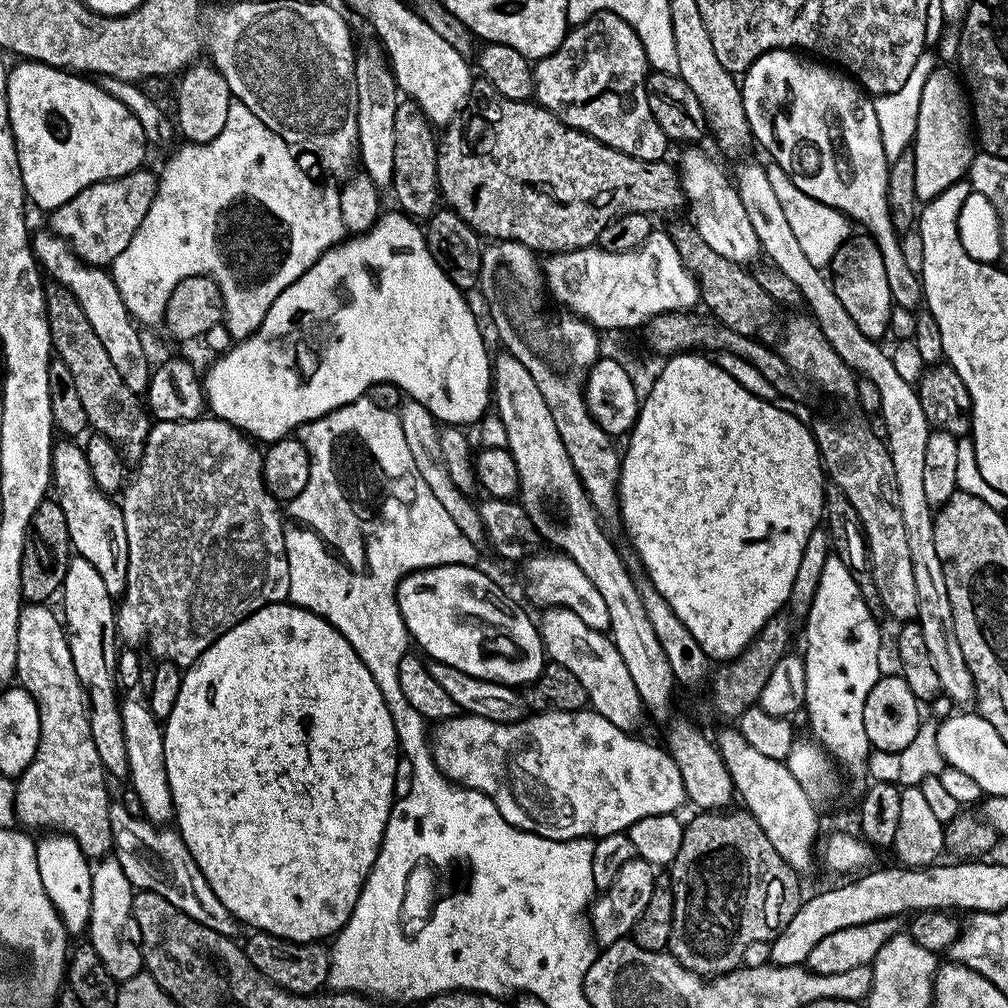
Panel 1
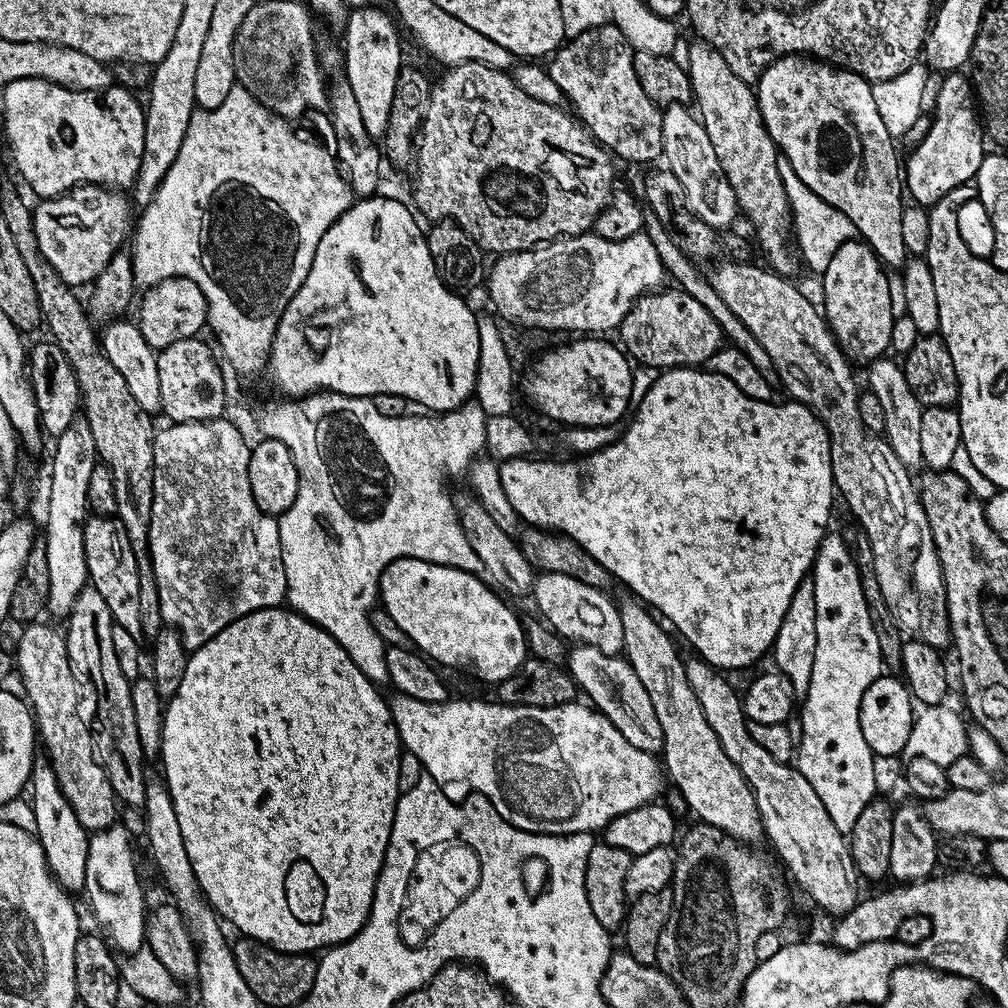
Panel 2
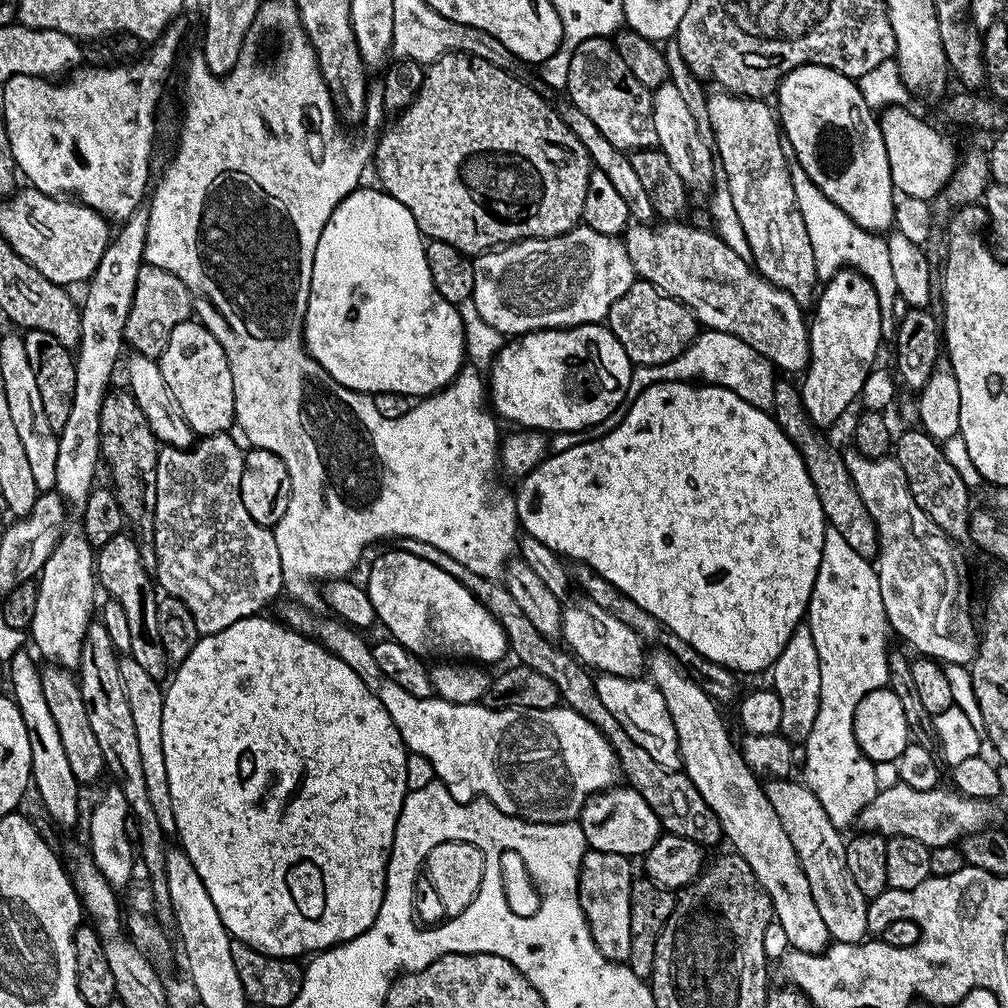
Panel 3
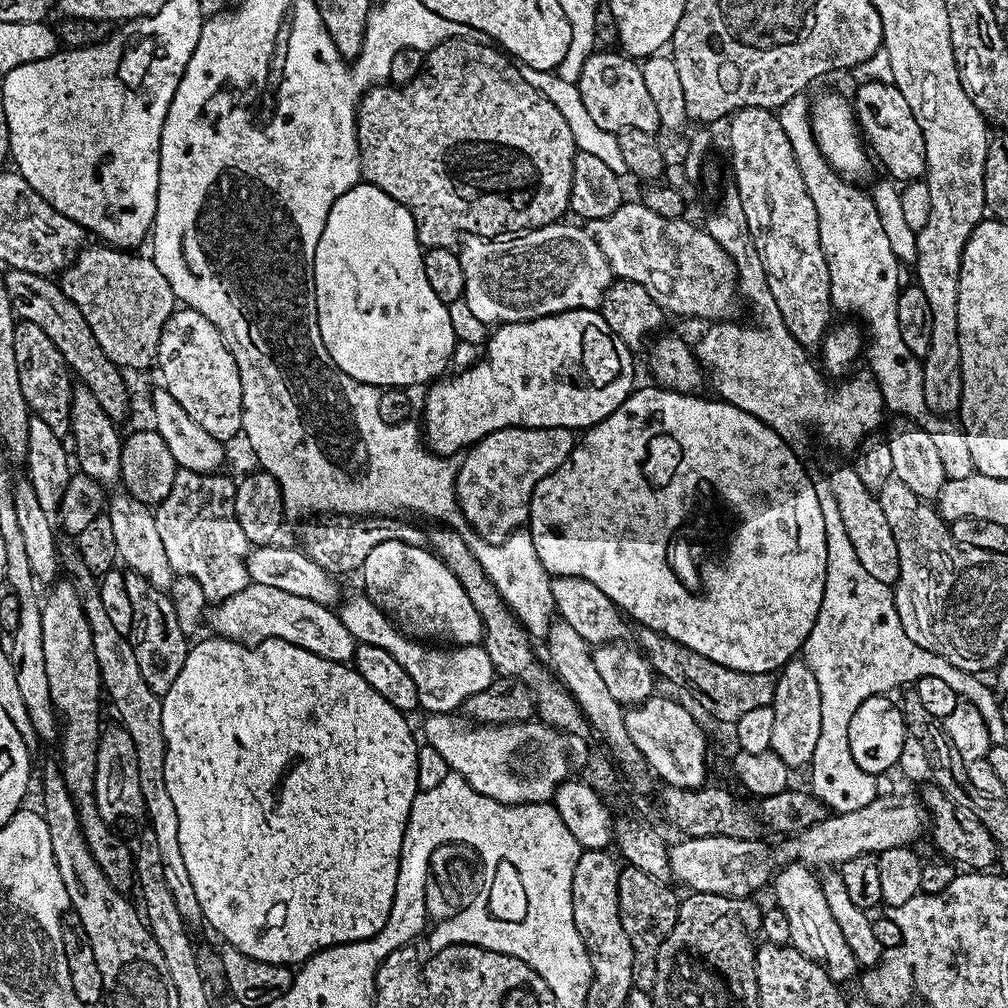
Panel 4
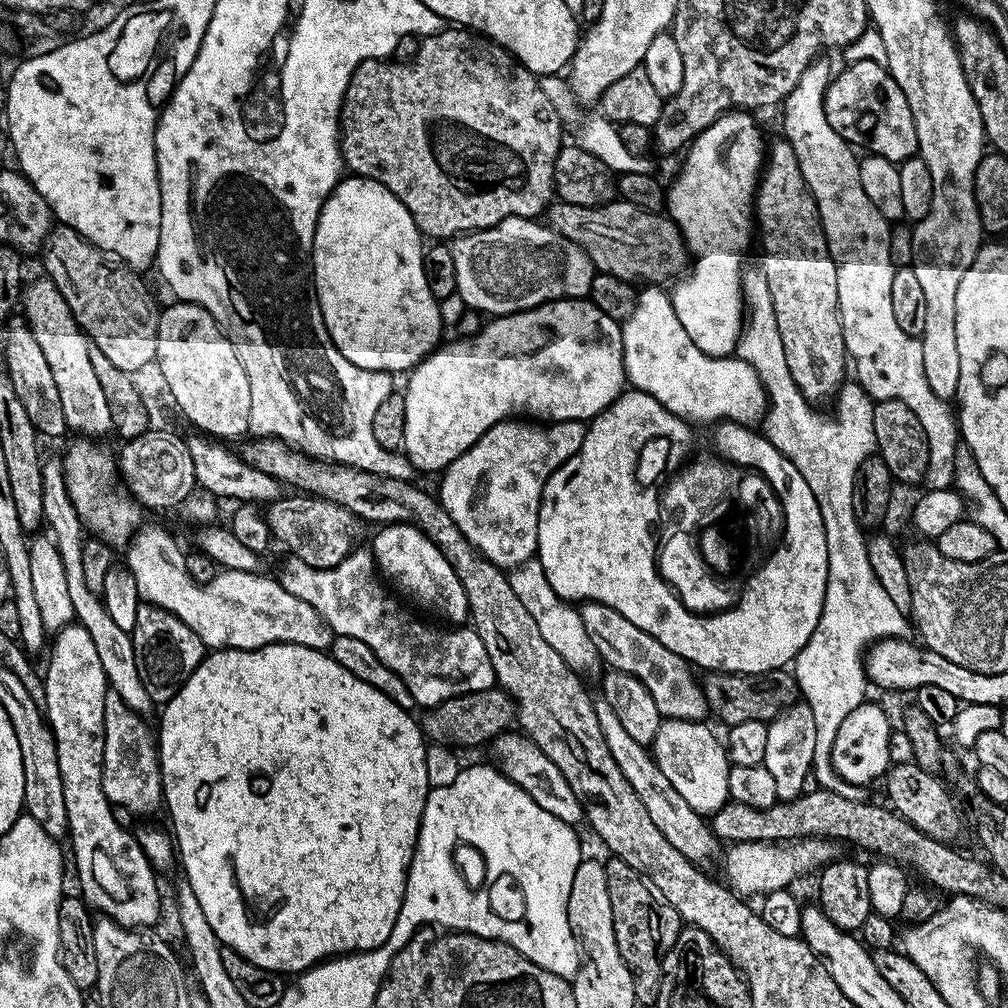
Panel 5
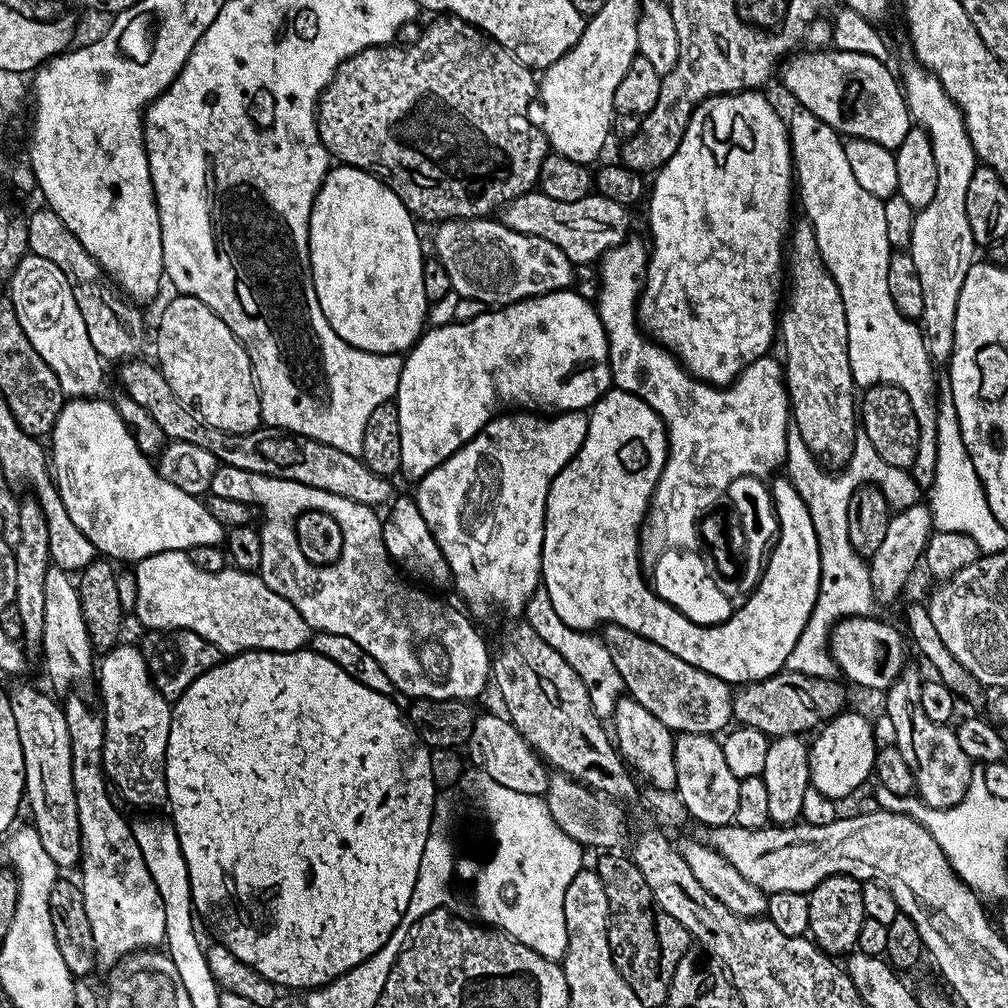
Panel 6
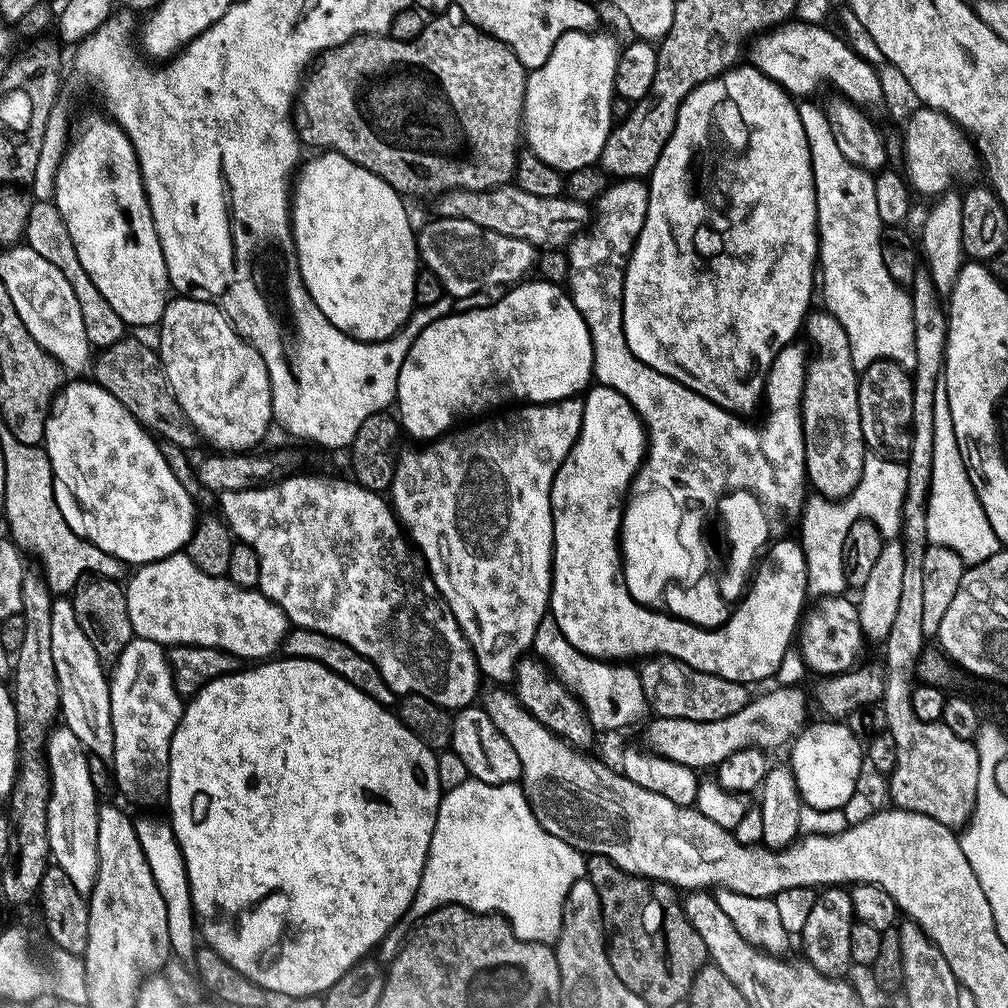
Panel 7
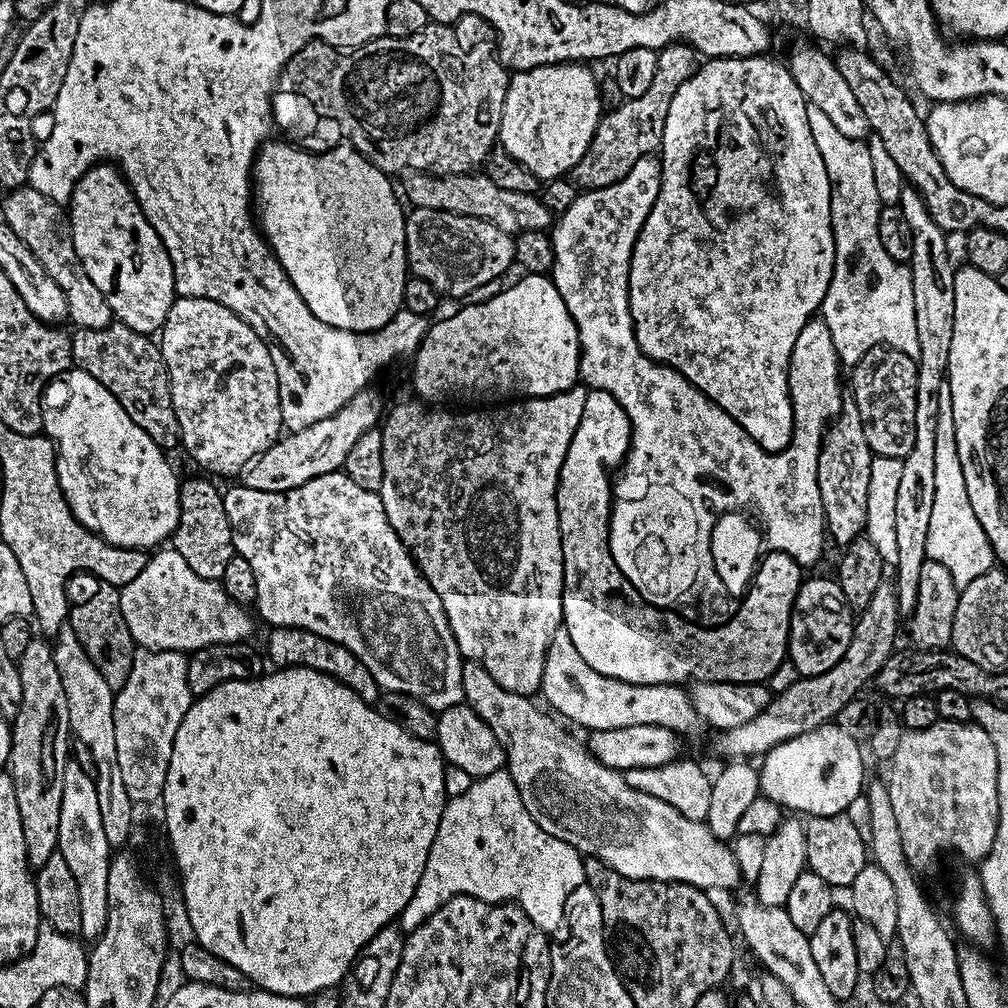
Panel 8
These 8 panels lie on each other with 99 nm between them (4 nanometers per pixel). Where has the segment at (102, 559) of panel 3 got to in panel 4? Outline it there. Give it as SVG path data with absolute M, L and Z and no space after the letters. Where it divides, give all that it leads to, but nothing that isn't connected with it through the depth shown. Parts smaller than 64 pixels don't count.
M129 571L127 575L124 580L124 596L132 607L130 639L134 658L138 658L138 670L142 670L146 686L150 686L150 690L154 690L154 694L162 698L170 690L170 686L174 686L174 678L178 678L182 666L186 666L190 637L178 624L176 606L165 589L154 586L137 572Z

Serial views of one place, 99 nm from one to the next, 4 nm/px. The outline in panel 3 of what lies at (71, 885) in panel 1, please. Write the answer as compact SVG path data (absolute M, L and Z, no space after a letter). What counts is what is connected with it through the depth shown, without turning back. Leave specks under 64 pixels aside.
M21 650L14 654L12 660L7 661L8 680L12 683L10 695L15 700L18 710L22 714L22 722L26 725L26 738L30 738L30 762L32 763L31 787L36 788L40 795L40 804L48 811L48 816L56 824L72 824L80 816L80 791L82 785L77 780L74 770L70 770L70 761L66 758L66 750L62 747L62 737L58 734L58 726L50 715L50 706L46 706L46 694L42 694L41 665L36 664L37 657L31 651Z

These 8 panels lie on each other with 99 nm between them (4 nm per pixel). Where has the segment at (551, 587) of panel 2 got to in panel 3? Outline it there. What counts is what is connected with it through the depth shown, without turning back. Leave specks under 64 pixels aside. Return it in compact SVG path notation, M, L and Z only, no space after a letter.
M591 602L583 603L568 604L563 609L561 618L562 638L572 655L581 664L600 674L643 677L646 672L646 645L640 636L634 634L634 630L630 630L626 622L606 614L602 606Z

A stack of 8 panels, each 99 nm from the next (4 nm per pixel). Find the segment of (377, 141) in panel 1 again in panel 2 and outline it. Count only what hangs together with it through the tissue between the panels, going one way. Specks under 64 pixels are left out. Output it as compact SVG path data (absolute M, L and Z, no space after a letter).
M375 7L355 8L347 13L344 28L344 72L354 99L358 102L358 111L362 114L362 126L366 126L366 134L373 138L382 138L386 134L386 126L390 122L390 105L394 103L394 86L398 83L398 74L402 67L400 61L400 36L392 29L392 24Z

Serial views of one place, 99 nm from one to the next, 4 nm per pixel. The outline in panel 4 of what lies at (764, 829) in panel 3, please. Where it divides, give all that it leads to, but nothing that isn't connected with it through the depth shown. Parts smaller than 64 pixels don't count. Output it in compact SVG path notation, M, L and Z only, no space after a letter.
M788 862L788 865L782 868L774 876L774 888L776 884L774 904L790 921L791 947L797 948L806 958L821 964L828 971L831 980L843 982L850 979L852 975L855 977L858 972L856 958L842 936L841 927L830 912L829 903L826 902L823 894L821 877L809 865L799 862Z

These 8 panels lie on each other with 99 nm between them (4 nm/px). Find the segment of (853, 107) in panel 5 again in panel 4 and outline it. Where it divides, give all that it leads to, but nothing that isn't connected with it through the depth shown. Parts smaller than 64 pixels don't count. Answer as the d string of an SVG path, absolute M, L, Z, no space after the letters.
M877 78L868 83L861 83L854 96L854 113L856 123L870 149L871 155L880 159L887 175L896 182L916 182L926 172L926 146L922 138L922 130L918 130L918 122L912 117L910 106L906 106L906 98L896 85Z

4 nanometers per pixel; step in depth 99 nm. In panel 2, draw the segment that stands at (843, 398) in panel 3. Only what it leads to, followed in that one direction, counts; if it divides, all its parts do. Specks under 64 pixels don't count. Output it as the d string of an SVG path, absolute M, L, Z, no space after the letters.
M854 238L835 251L826 270L821 273L823 315L844 355L855 363L869 364L889 351L896 310L892 306L894 292L890 290L885 273L887 271L876 252L868 244Z

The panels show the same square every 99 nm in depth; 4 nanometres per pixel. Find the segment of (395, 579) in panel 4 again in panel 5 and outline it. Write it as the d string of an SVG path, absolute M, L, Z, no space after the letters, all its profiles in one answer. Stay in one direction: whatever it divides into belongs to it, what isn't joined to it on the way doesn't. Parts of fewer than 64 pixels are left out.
M385 524L377 527L375 532L370 551L376 559L377 569L389 581L392 579L414 603L441 616L444 619L441 621L460 626L469 619L466 590L462 590L462 582L458 582L458 574L454 574L450 562L442 558L442 550L438 550L426 534L419 532L412 524Z

